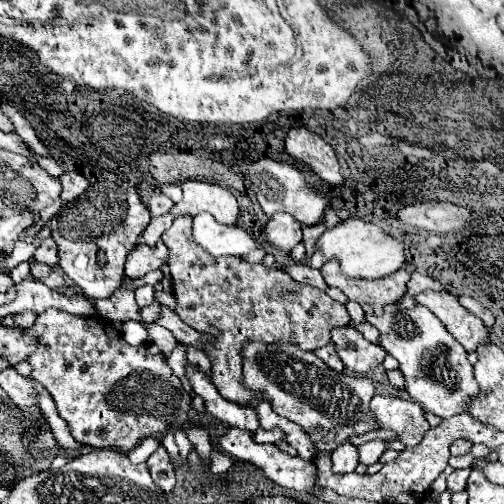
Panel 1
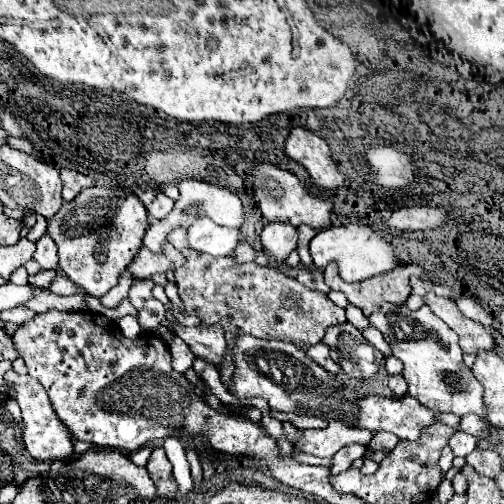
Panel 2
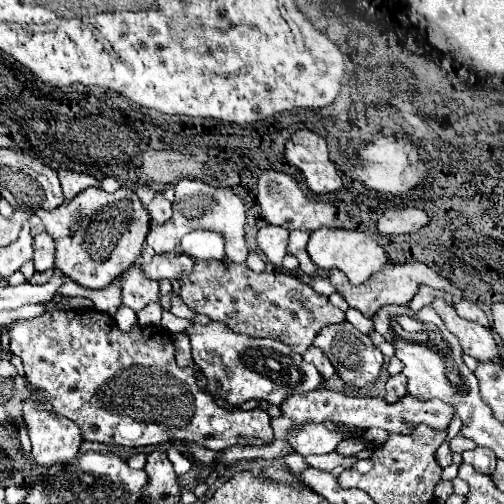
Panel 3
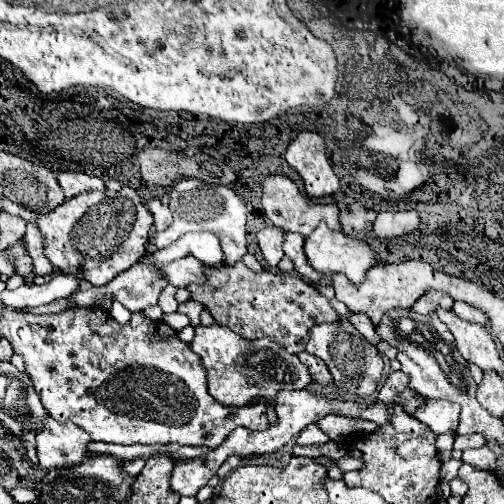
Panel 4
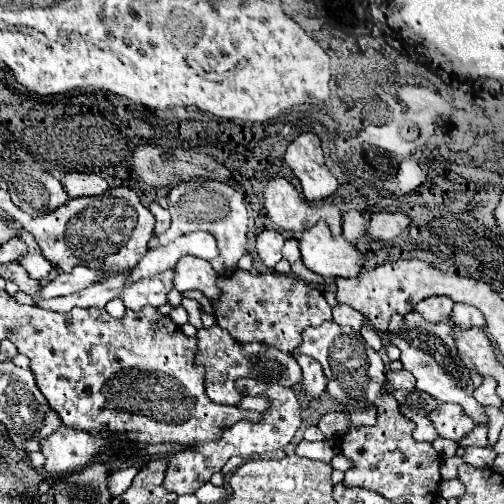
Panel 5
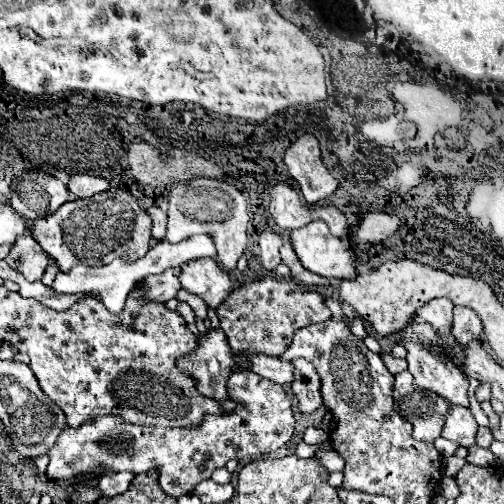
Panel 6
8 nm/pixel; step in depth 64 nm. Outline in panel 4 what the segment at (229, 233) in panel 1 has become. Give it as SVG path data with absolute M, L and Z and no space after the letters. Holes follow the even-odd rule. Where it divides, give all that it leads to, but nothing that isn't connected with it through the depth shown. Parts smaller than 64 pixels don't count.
M190 232L190 234L184 234L182 238L178 238L172 246L148 254L146 264L152 268L162 268L164 264L170 264L172 260L184 258L184 256L194 256L200 262L212 266L222 260L220 242L210 232Z

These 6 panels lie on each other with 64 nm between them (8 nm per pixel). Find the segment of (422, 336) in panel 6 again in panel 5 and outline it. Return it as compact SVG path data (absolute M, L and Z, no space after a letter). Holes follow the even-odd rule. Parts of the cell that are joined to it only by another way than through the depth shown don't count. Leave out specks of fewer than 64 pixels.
M408 312L408 316L398 316L394 314L390 320L390 342L402 350L400 362L408 372L414 374L416 378L416 388L422 392L428 392L434 396L438 402L456 402L464 408L468 416L474 418L476 424L486 424L488 418L484 414L484 408L474 400L472 392L472 380L468 368L464 368L462 360L458 358L454 338L450 334L448 324L432 324L426 322L418 312Z

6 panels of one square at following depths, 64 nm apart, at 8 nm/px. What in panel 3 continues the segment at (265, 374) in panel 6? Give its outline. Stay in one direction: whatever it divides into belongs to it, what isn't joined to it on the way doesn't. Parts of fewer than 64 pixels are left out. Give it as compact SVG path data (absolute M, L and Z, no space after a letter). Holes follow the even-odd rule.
M224 322L193 324L184 332L190 339L194 364L202 372L208 372L208 392L214 398L222 398L230 406L242 406L252 398L280 406L282 400L294 392L304 394L320 388L322 376L318 370L304 362L300 354L294 354L284 342L236 334Z

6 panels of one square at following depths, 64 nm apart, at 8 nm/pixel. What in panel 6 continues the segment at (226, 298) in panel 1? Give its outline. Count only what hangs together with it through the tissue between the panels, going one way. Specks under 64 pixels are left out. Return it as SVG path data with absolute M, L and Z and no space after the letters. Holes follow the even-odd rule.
M272 276L242 284L228 296L228 300L224 300L220 308L216 308L216 314L232 350L244 354L256 350L270 356L282 354L296 330L330 318L330 310L326 308L324 298L318 292Z

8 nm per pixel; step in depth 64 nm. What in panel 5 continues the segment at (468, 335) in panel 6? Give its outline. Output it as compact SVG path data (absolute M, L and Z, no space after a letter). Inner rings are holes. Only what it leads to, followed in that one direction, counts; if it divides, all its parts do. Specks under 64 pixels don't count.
M454 304L454 312L452 312L452 322L460 328L460 330L468 330L472 326L484 328L484 316L480 310L476 310L474 306L468 304Z

